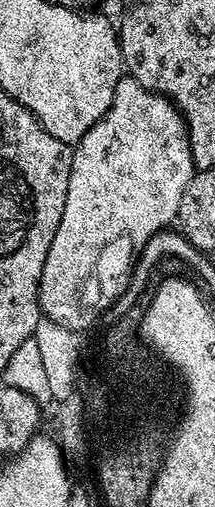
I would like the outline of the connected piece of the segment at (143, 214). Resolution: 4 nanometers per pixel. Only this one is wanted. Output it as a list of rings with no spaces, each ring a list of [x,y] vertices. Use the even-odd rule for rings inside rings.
[[[130,75],[122,77],[117,83],[109,111],[105,111],[103,118],[93,123],[89,131],[85,131],[71,154],[71,197],[65,195],[67,213],[61,211],[57,235],[53,235],[49,255],[45,255],[45,267],[41,271],[39,284],[40,314],[59,326],[77,326],[78,309],[81,308],[80,290],[83,282],[95,273],[91,265],[91,261],[95,261],[95,253],[99,253],[111,237],[119,237],[119,233],[131,233],[135,241],[148,241],[166,230],[178,218],[181,195],[185,195],[185,187],[189,187],[196,172],[187,123],[176,109],[175,102],[159,93],[150,93]]]

